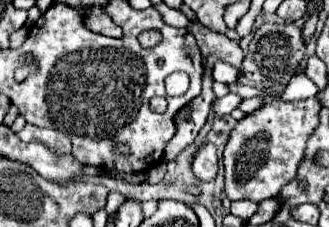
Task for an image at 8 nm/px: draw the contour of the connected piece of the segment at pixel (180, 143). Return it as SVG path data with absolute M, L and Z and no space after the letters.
M206 75L204 85L202 85L202 93L196 99L192 99L186 107L182 107L182 111L178 111L178 115L174 117L176 133L164 149L164 159L166 161L172 161L184 147L188 147L194 141L198 131L206 123L212 101L214 101L212 77Z

